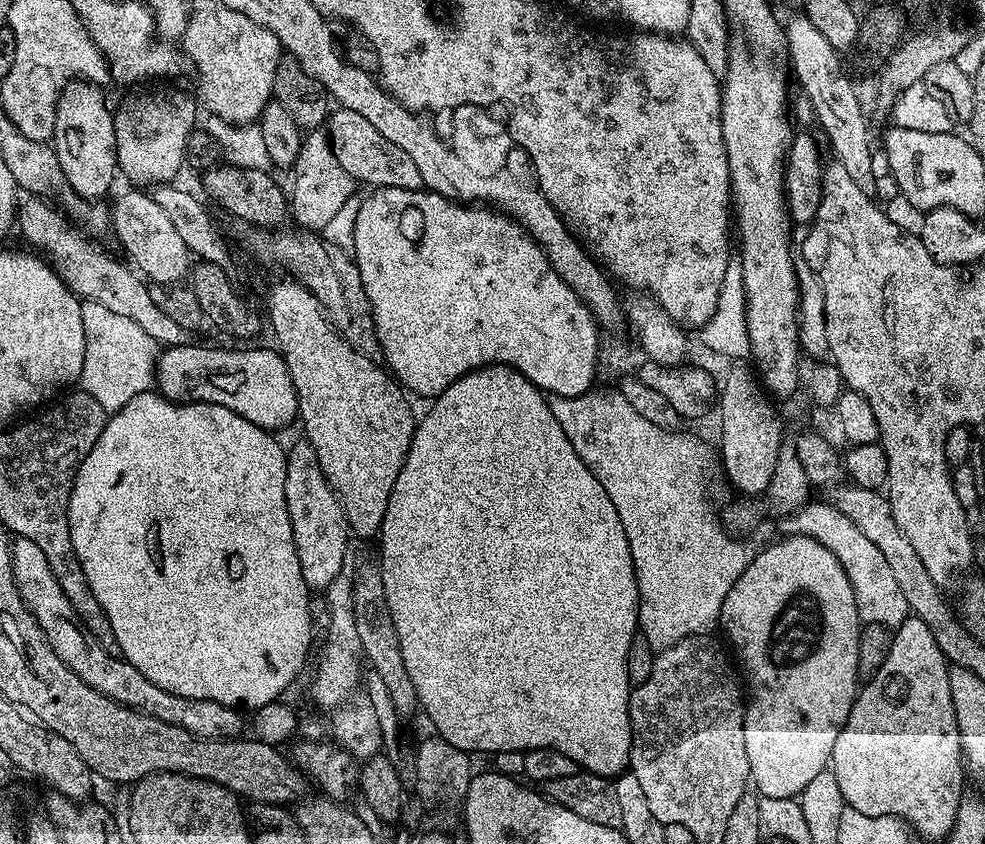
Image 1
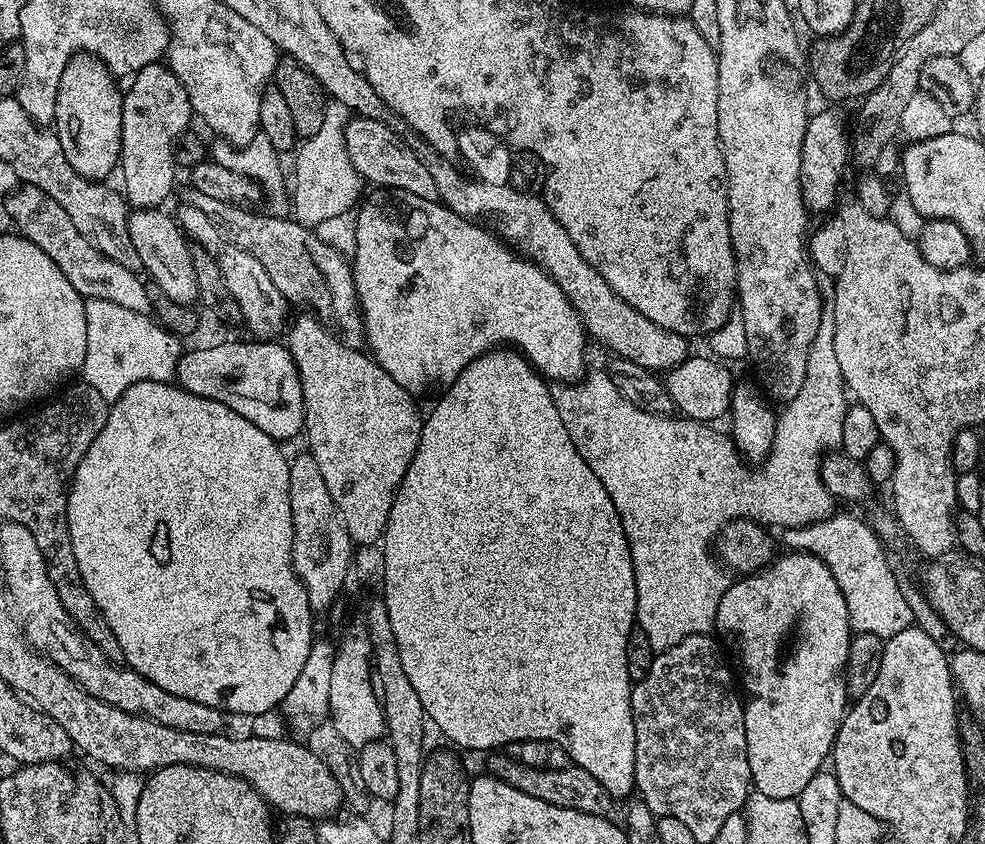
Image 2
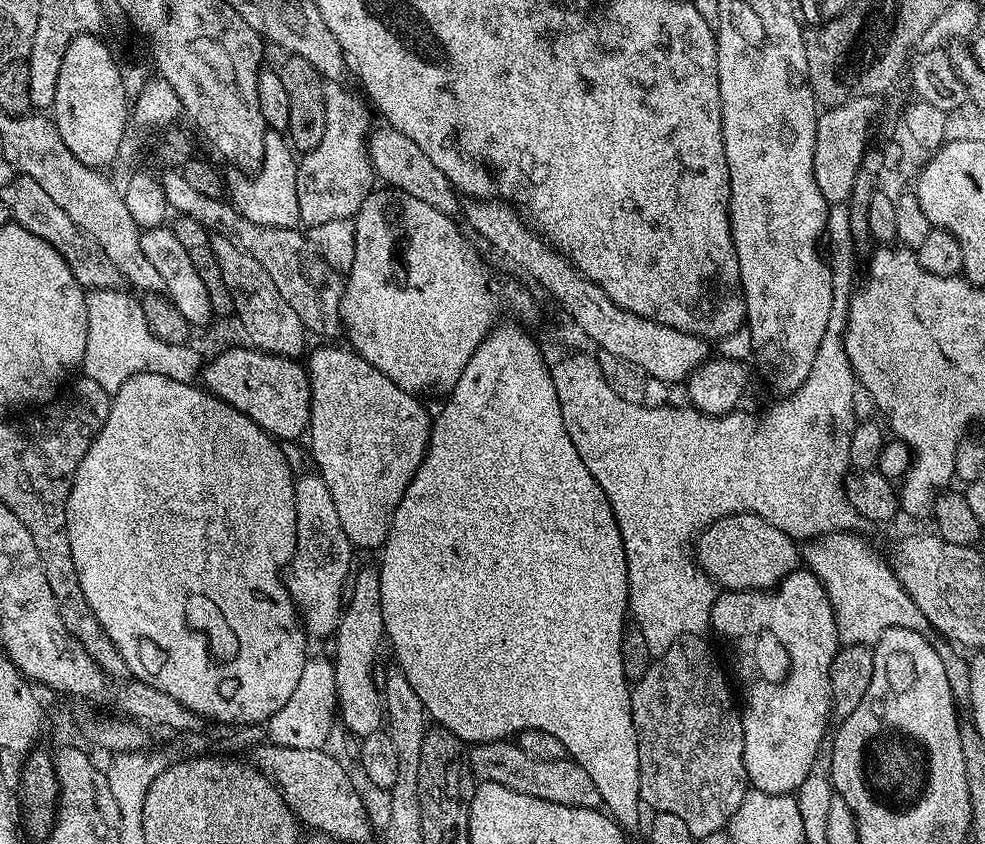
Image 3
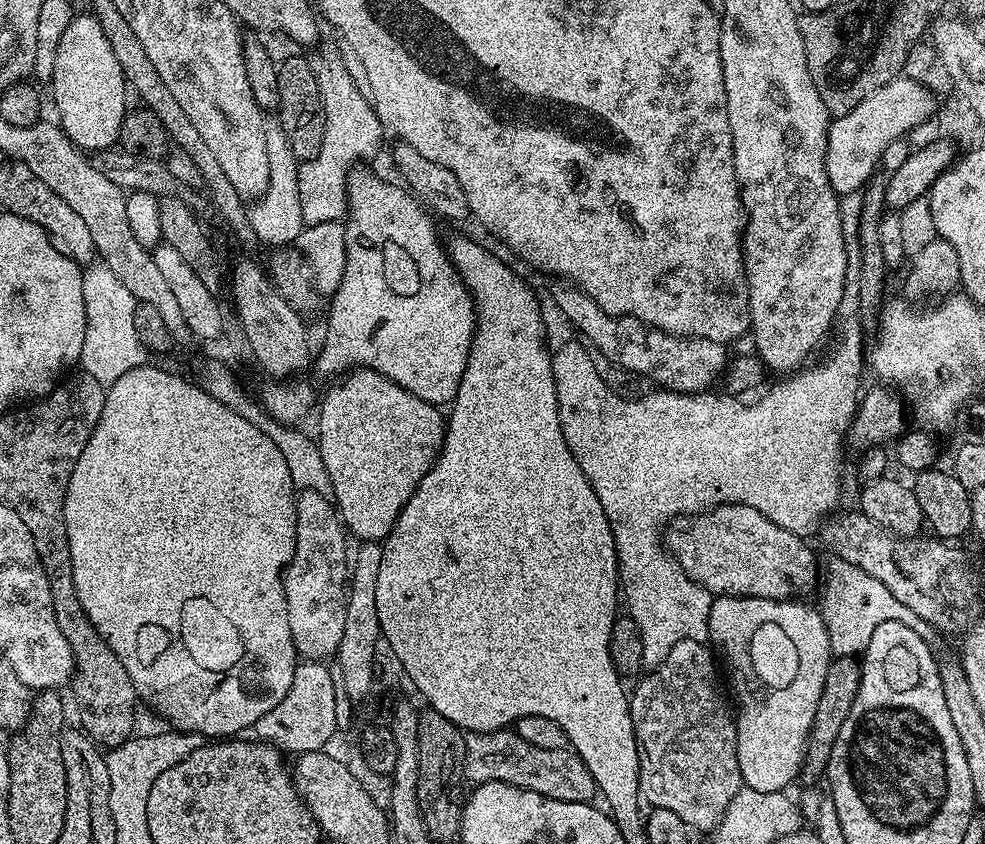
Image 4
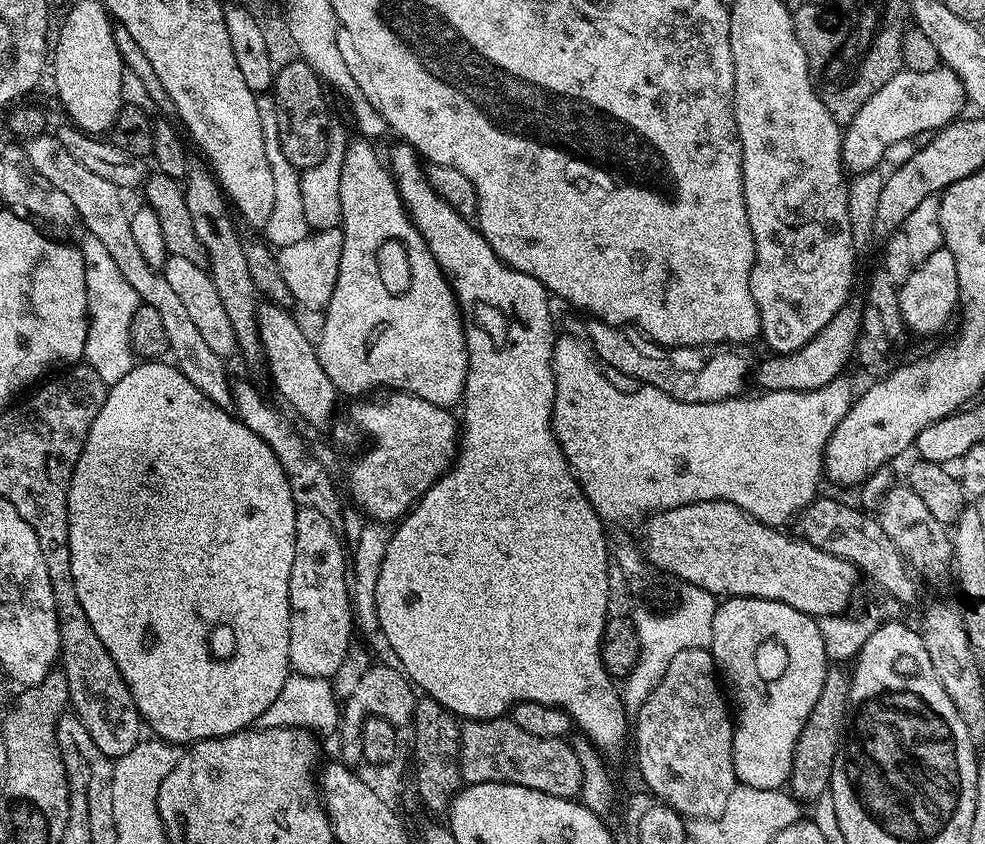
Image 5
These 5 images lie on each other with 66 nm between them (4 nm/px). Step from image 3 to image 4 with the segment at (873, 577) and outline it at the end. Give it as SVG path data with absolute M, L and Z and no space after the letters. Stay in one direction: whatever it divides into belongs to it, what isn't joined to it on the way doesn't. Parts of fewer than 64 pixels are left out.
M829 557L826 564L826 580L822 582L822 588L824 584L824 592L822 594L822 602L820 602L820 616L823 618L824 625L827 628L827 636L830 638L830 646L833 657L848 657L861 655L865 649L868 648L870 638L873 637L874 631L878 630L879 626L888 621L900 622L904 626L907 626L914 630L916 634L923 641L926 641L928 645L934 646L938 639L940 639L940 633L932 623L926 622L924 618L919 617L914 610L907 608L903 605L898 598L894 598L894 594L887 590L886 586L882 582L878 581L878 578L873 578L866 571L861 570L858 566L854 566L853 563L846 562L845 559L840 557Z

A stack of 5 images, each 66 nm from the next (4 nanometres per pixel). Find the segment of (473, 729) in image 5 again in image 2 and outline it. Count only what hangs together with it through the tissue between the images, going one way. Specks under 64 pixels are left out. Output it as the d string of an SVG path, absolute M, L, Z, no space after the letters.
M492 754L487 757L487 771L497 776L502 782L514 786L514 790L522 790L522 794L530 794L530 798L542 798L550 806L562 806L566 810L578 810L582 814L594 814L607 817L614 804L614 797L594 778L594 774L586 774L586 770L575 766L566 770L534 770L534 766L526 766L518 758L512 760L508 754Z

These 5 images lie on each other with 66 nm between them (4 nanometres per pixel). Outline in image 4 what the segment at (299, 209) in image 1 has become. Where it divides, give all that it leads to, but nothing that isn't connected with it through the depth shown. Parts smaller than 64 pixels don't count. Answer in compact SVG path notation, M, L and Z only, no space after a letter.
M313 55L311 57L311 62L312 62L312 69L314 70L314 78L318 78L318 90L324 96L324 109L326 110L326 134L322 138L322 150L318 150L318 154L314 154L314 158L310 158L309 160L303 161L303 163L301 163L299 165L299 168L298 168L298 195L299 195L299 201L302 204L302 218L304 219L305 225L314 227L314 226L318 226L319 223L334 223L336 221L343 221L345 219L345 217L347 217L347 215L348 215L348 176L349 176L349 174L352 173L353 168L357 167L357 165L359 165L361 162L368 162L368 161L364 161L364 160L370 159L371 156L374 155L375 152L379 150L380 139L382 139L382 138L385 139L386 133L385 133L384 127L382 126L382 122L378 118L378 114L372 108L371 100L369 100L367 95L365 95L365 93L362 91L361 85L358 83L358 80L357 80L358 85L356 85L355 78L352 77L350 73L348 73L348 68L346 65L343 64L342 61L335 60L335 58L332 56L315 56L315 55Z

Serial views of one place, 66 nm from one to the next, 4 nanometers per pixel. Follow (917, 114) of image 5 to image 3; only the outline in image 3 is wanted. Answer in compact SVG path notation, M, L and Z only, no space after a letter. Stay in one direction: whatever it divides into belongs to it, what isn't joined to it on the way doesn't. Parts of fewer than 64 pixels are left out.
M874 96L854 98L833 108L825 107L816 118L816 141L814 142L814 182L822 190L822 198L829 205L843 204L852 198L854 178L858 178L858 166L869 147L868 131L872 119L880 112L881 101Z

